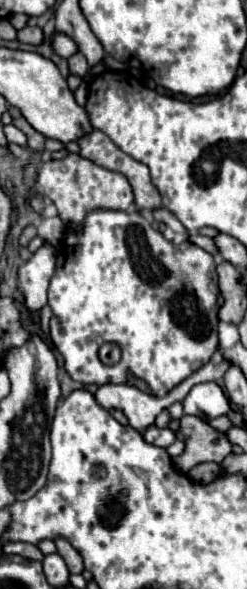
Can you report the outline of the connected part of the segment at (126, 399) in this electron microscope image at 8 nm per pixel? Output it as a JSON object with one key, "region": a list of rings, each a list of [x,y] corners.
{"region":[[[209,362],[209,364],[205,364],[203,368],[199,368],[197,372],[193,372],[189,378],[185,378],[179,386],[175,386],[175,388],[173,388],[169,394],[165,394],[163,398],[157,398],[157,396],[151,396],[151,394],[145,394],[143,390],[139,390],[139,388],[135,388],[135,386],[127,386],[127,384],[103,384],[103,386],[99,386],[99,390],[95,392],[95,398],[97,398],[97,402],[99,402],[103,408],[107,408],[107,410],[109,410],[109,408],[117,408],[117,410],[121,410],[121,412],[129,418],[129,426],[133,426],[135,430],[143,432],[147,426],[153,424],[155,416],[157,416],[163,408],[169,408],[173,402],[181,402],[181,400],[185,398],[185,394],[187,394],[195,384],[199,384],[199,382],[221,380],[227,368],[229,368],[229,362],[223,362],[219,368],[213,366],[213,364]]]}

